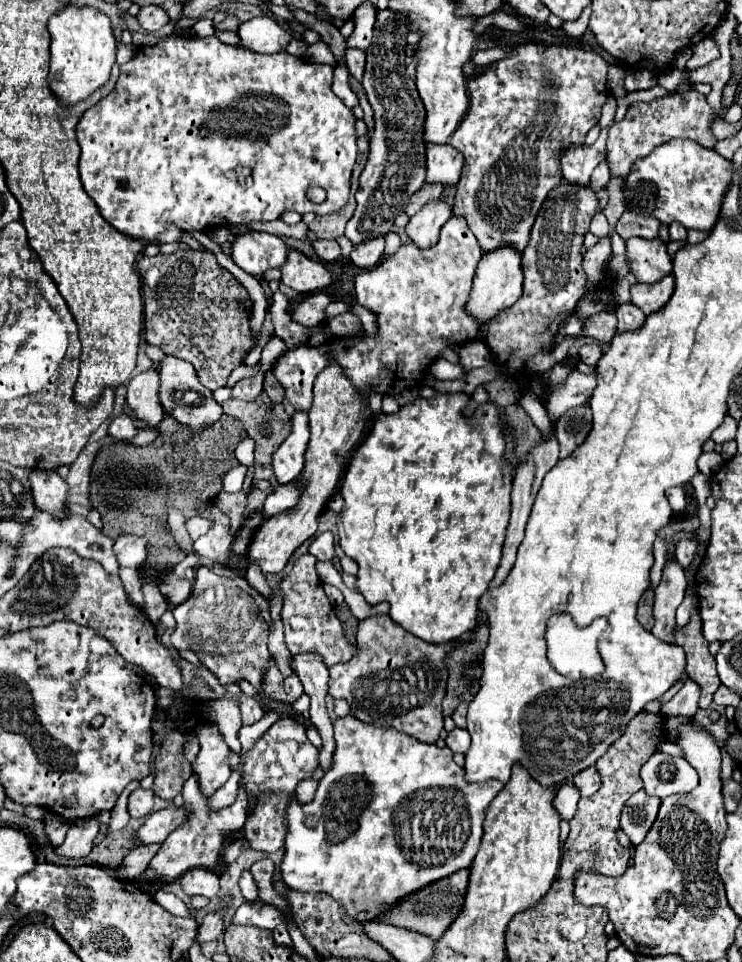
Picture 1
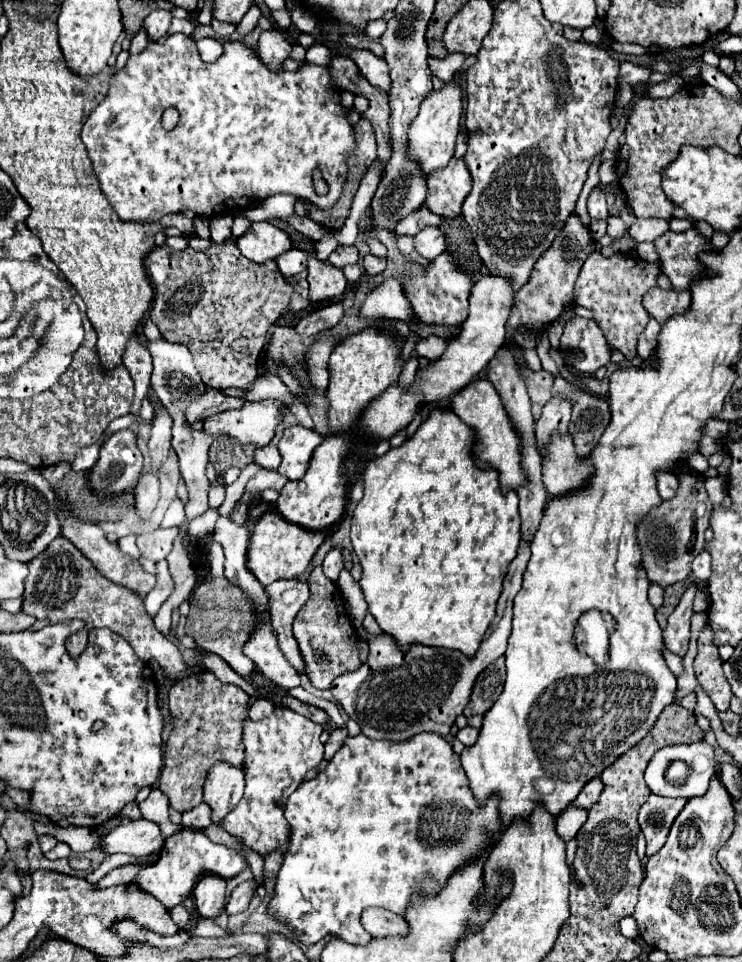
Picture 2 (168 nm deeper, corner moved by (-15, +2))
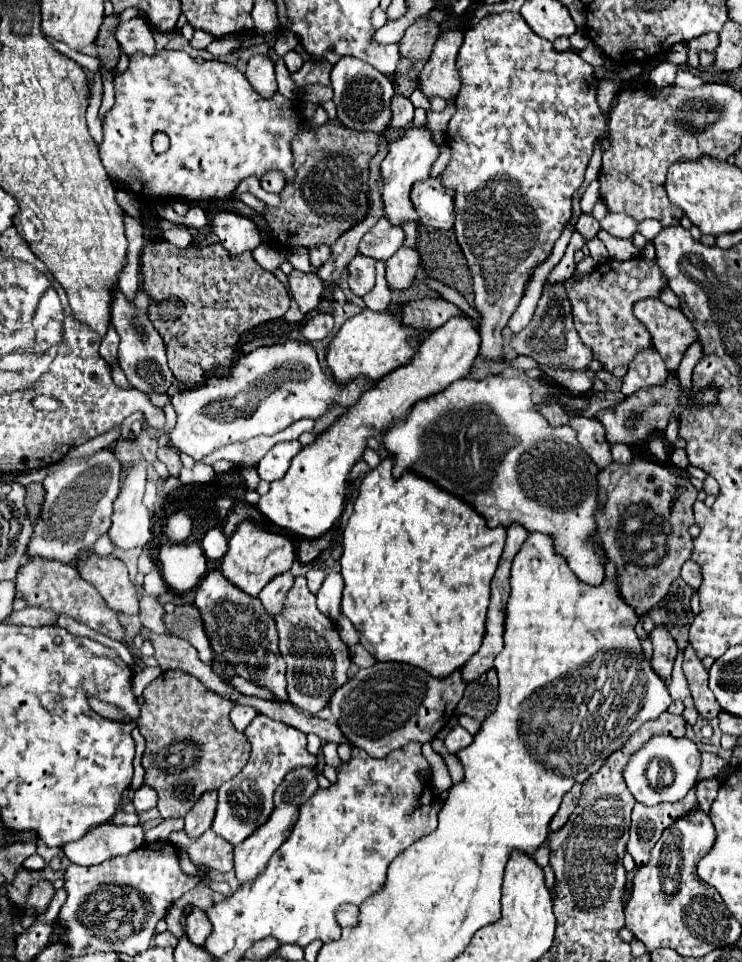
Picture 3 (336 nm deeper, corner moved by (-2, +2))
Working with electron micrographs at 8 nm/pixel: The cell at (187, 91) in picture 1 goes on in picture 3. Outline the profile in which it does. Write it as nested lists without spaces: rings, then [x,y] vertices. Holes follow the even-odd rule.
[[[167,48],[157,50],[157,54],[153,54],[153,56],[147,56],[143,52],[137,52],[137,54],[129,56],[127,70],[115,74],[115,106],[103,116],[101,122],[103,122],[103,142],[99,144],[99,156],[101,156],[101,162],[103,162],[105,170],[107,170],[107,174],[117,182],[119,188],[123,188],[123,184],[125,184],[125,190],[129,190],[137,199],[149,199],[153,200],[153,202],[221,200],[221,198],[231,196],[241,180],[245,180],[249,176],[257,176],[261,180],[263,174],[267,174],[271,170],[279,170],[285,176],[285,180],[291,182],[295,178],[291,142],[305,128],[305,118],[301,114],[301,100],[299,98],[291,98],[289,100],[279,92],[275,92],[271,98],[261,98],[255,92],[255,88],[251,86],[251,82],[247,80],[247,76],[241,70],[237,70],[233,64],[227,64],[227,62],[221,62],[221,60],[207,60],[203,64],[197,64],[187,52],[167,50]],[[155,132],[165,132],[169,136],[169,140],[171,140],[171,148],[165,154],[155,154],[151,150],[151,138],[153,138]]]

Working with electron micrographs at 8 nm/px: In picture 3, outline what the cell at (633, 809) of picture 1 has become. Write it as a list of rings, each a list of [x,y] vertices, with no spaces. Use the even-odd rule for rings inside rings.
[[[695,790],[677,802],[663,802],[657,806],[635,804],[631,838],[627,842],[627,852],[633,856],[637,866],[643,866],[649,860],[649,850],[661,838],[661,832],[677,820],[681,814],[687,814],[697,806]]]

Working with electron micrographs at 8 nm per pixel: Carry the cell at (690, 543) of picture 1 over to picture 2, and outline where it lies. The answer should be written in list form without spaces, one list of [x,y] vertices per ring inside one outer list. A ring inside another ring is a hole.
[[[702,550],[692,562],[692,574],[694,574],[696,580],[704,580],[706,582],[710,578],[710,572],[712,572],[712,568],[710,568],[710,554],[706,550]]]

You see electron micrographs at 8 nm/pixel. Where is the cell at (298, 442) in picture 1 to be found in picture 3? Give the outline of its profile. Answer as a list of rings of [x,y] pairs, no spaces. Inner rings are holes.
[[[297,440],[291,442],[279,442],[275,444],[257,464],[257,472],[261,476],[261,480],[267,482],[275,482],[281,480],[293,460],[293,456],[301,450],[301,444]]]

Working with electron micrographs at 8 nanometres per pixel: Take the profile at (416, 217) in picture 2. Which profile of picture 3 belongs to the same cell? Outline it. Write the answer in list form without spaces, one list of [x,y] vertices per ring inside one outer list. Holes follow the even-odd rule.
[[[381,218],[361,240],[359,254],[371,256],[375,260],[391,258],[399,246],[405,242],[405,232],[399,226],[393,226],[389,220]]]

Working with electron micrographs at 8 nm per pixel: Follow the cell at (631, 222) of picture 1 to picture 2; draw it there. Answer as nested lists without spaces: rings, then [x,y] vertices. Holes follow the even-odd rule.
[[[638,218],[638,220],[630,226],[628,234],[630,234],[632,238],[636,238],[638,242],[654,242],[658,236],[662,236],[662,234],[668,232],[668,230],[670,230],[670,226],[668,226],[668,222],[662,220],[662,218]]]

